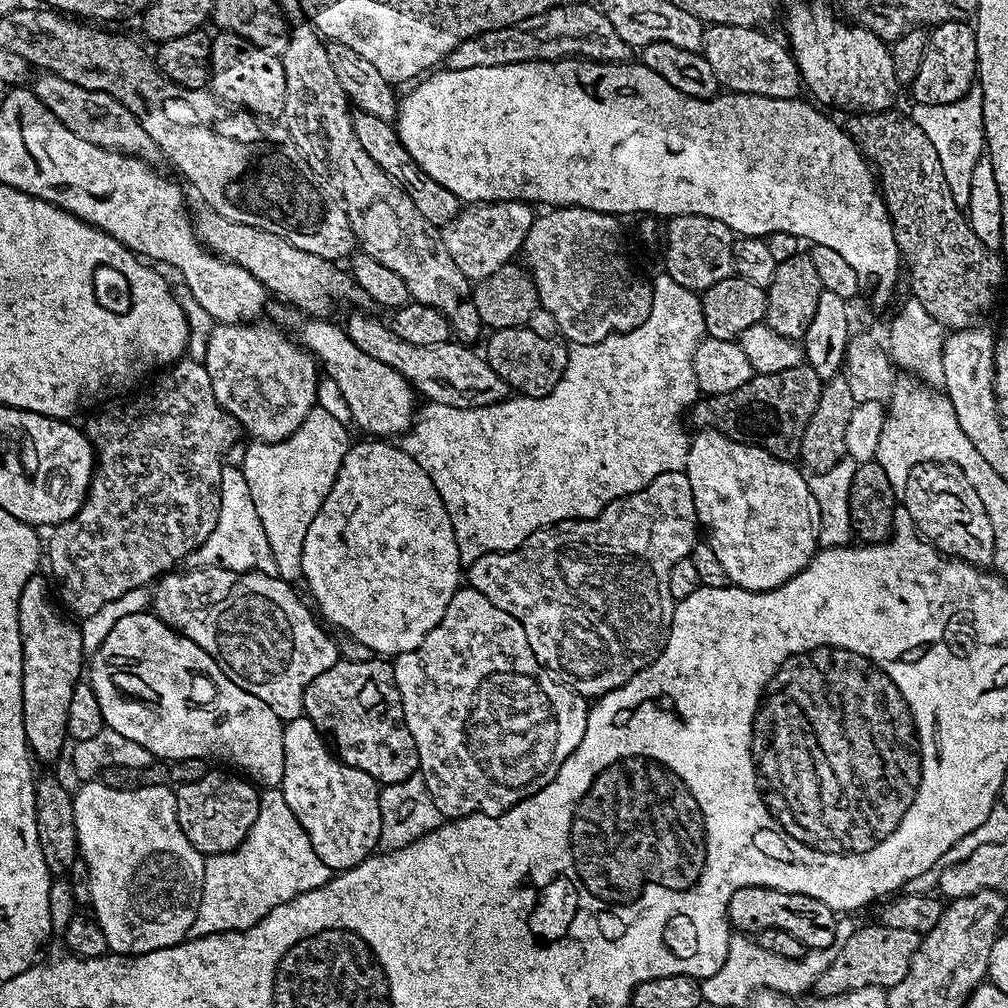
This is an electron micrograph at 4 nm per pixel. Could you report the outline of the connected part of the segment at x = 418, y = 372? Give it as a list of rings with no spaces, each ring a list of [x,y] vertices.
[[[354,310],[344,321],[344,329],[351,341],[364,354],[377,358],[396,370],[424,400],[440,405],[476,409],[478,406],[499,404],[512,392],[509,385],[490,368],[481,353],[468,349],[465,343],[451,340],[429,346],[402,342],[396,333],[376,318]]]

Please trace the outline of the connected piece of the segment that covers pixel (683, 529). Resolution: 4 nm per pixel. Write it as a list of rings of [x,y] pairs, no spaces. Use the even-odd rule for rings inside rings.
[[[684,471],[663,472],[642,490],[611,500],[592,520],[564,520],[560,524],[551,524],[548,528],[539,528],[537,532],[530,534],[530,538],[526,538],[526,542],[522,542],[514,550],[491,552],[478,558],[473,564],[467,565],[466,580],[471,588],[478,590],[478,594],[486,594],[486,598],[490,598],[490,602],[494,602],[498,610],[506,610],[506,614],[518,618],[522,630],[526,630],[530,650],[534,650],[540,665],[548,669],[553,677],[558,678],[559,683],[567,684],[585,698],[599,698],[630,682],[634,674],[653,664],[658,654],[662,654],[668,641],[668,632],[672,628],[672,615],[677,605],[677,601],[673,600],[670,594],[670,570],[674,567],[674,562],[691,557],[692,549],[698,543],[696,528],[698,529],[698,521],[694,506],[694,490],[690,490],[690,478]]]

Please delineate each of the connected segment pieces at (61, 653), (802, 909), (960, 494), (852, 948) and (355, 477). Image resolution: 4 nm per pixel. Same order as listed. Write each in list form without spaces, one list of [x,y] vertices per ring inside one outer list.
[[[37,574],[27,580],[18,602],[19,634],[23,648],[23,729],[26,730],[29,751],[33,757],[37,761],[52,762],[68,740],[67,711],[73,687],[81,681],[84,672],[86,653],[81,627],[58,612],[42,576]]]
[[[742,886],[734,890],[728,903],[728,922],[735,931],[737,928],[740,932],[755,934],[771,928],[786,930],[786,934],[794,934],[794,938],[798,938],[798,942],[802,942],[808,950],[830,948],[837,943],[836,920],[837,913],[818,898],[766,886]]]
[[[919,464],[914,466],[908,472],[908,477],[906,478],[906,490],[902,493],[902,508],[912,519],[915,531],[919,532],[937,552],[951,559],[973,564],[975,568],[981,570],[987,569],[991,565],[994,558],[994,526],[990,526],[990,518],[986,518],[986,506],[982,506],[982,498],[978,498],[978,490],[974,490],[974,486],[970,486],[970,482],[966,482],[966,474],[962,474],[962,470],[958,470],[958,466],[953,464]]]
[[[879,922],[860,928],[844,945],[836,948],[836,957],[824,973],[816,979],[814,992],[816,996],[833,996],[850,990],[858,990],[862,986],[878,986],[882,989],[894,987],[906,976],[910,968],[910,958],[914,958],[914,950],[918,950],[921,933],[910,930],[898,930],[894,926],[886,926]]]
[[[364,438],[361,444],[353,443],[349,447],[346,458],[342,458],[342,466],[334,478],[334,486],[330,486],[330,494],[326,494],[326,502],[322,502],[318,514],[314,514],[314,522],[310,522],[310,530],[306,530],[306,542],[302,546],[303,577],[309,584],[311,599],[316,599],[315,607],[318,612],[320,607],[319,615],[329,625],[332,623],[334,627],[341,628],[341,633],[368,646],[373,654],[380,658],[395,658],[420,645],[426,634],[430,634],[430,630],[438,626],[442,614],[446,614],[446,606],[450,606],[450,598],[454,598],[457,588],[462,584],[460,551],[454,538],[450,514],[446,514],[446,506],[438,490],[434,490],[434,482],[430,482],[426,470],[422,470],[422,466],[418,466],[418,462],[414,462],[414,458],[410,458],[410,454],[406,454],[403,447],[396,445],[395,448],[392,444],[395,443],[385,442],[380,438]]]

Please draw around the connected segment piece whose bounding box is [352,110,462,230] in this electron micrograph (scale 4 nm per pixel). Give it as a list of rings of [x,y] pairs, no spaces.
[[[353,111],[352,121],[354,122],[354,134],[358,134],[358,142],[362,142],[362,150],[390,174],[410,194],[410,202],[414,202],[414,207],[420,211],[422,218],[430,222],[438,229],[445,229],[451,220],[456,219],[460,213],[462,201],[458,199],[453,192],[446,190],[446,186],[438,186],[434,178],[430,178],[425,172],[421,172],[420,167],[412,161],[406,146],[398,138],[395,127],[389,121],[383,120],[382,117],[376,117],[374,114],[364,113],[362,111]]]

